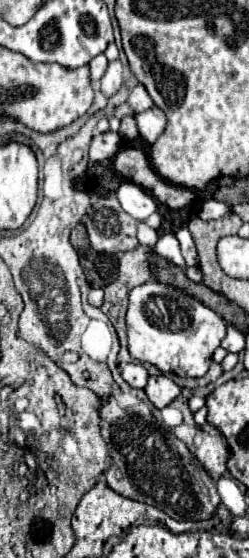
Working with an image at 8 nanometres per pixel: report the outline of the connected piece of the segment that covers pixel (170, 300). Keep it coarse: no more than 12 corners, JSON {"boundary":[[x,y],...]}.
{"boundary":[[156,281],[130,291],[134,359],[204,377],[218,313]]}

